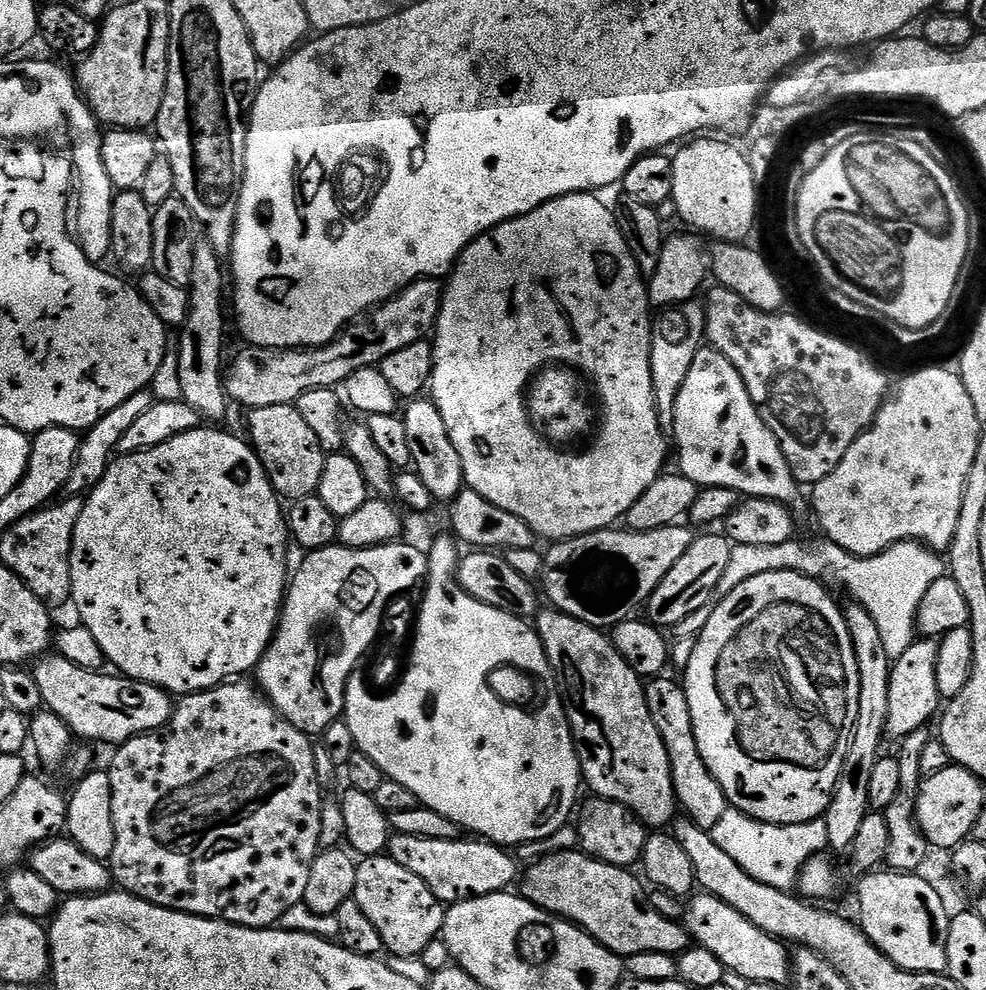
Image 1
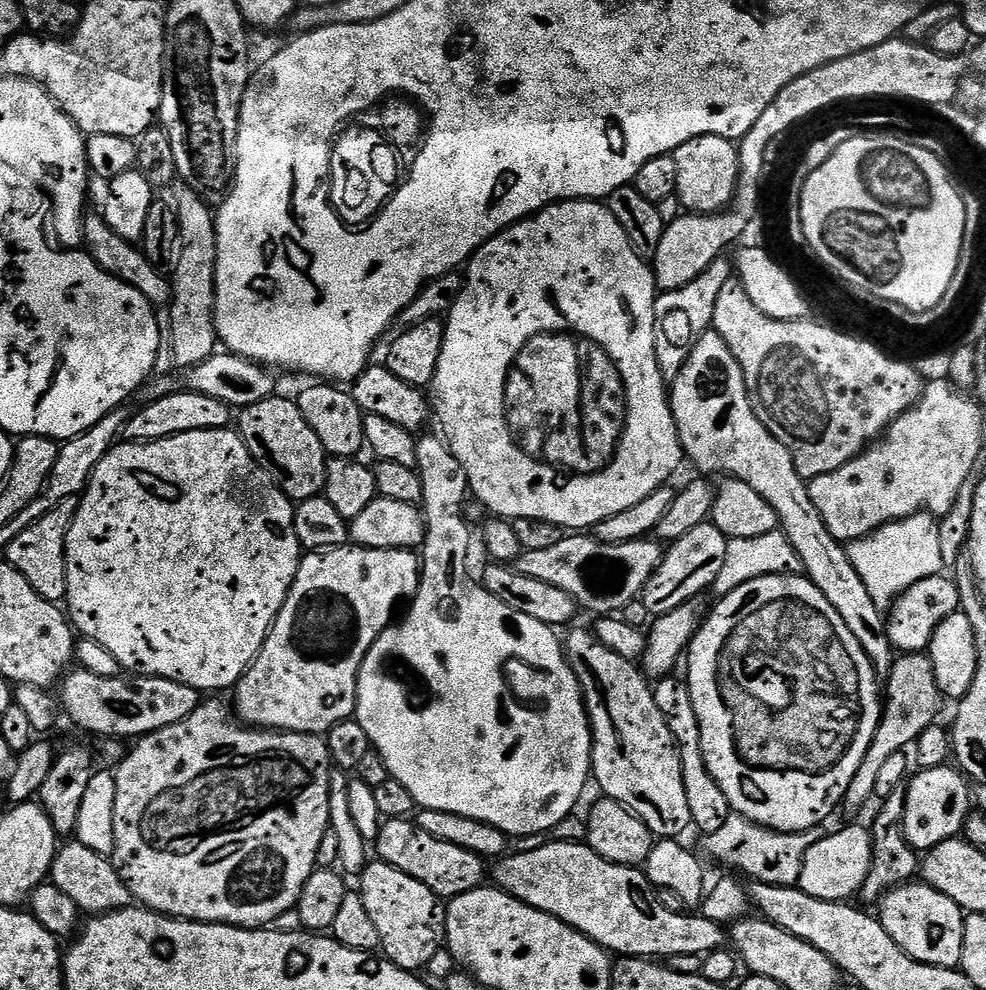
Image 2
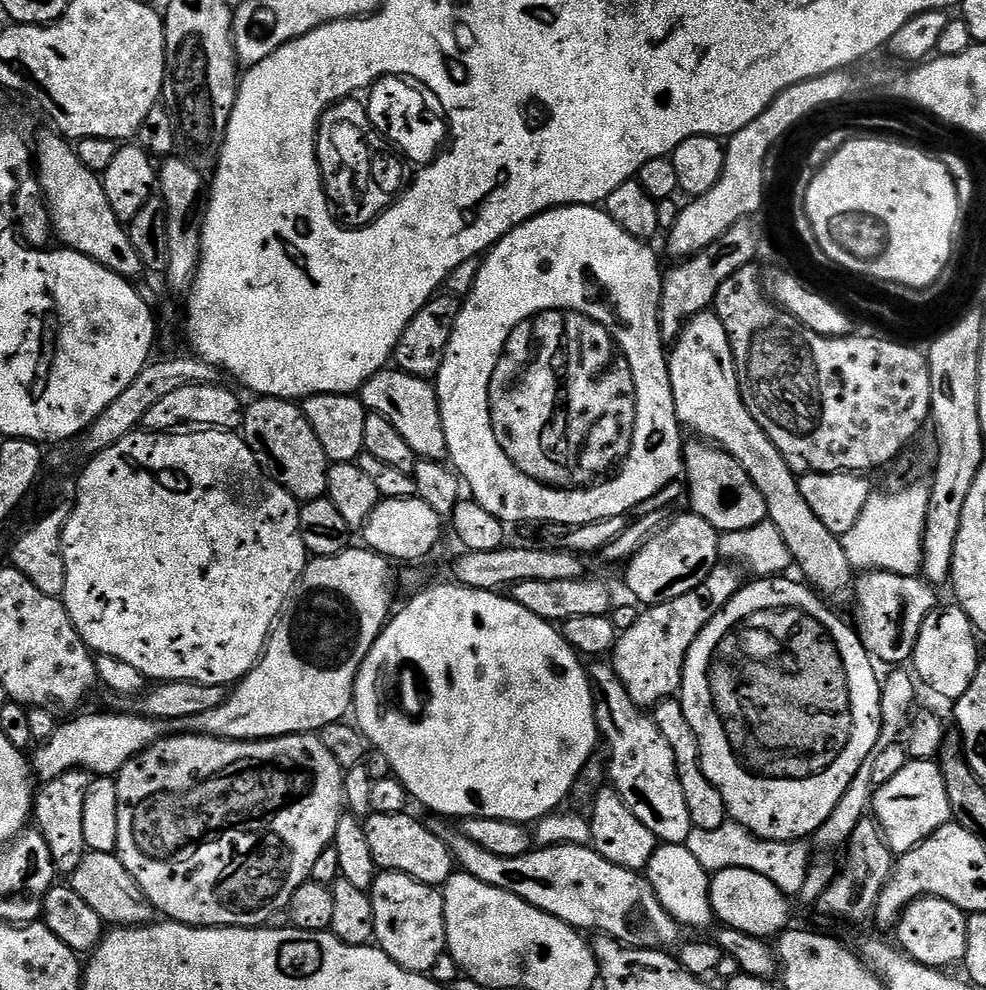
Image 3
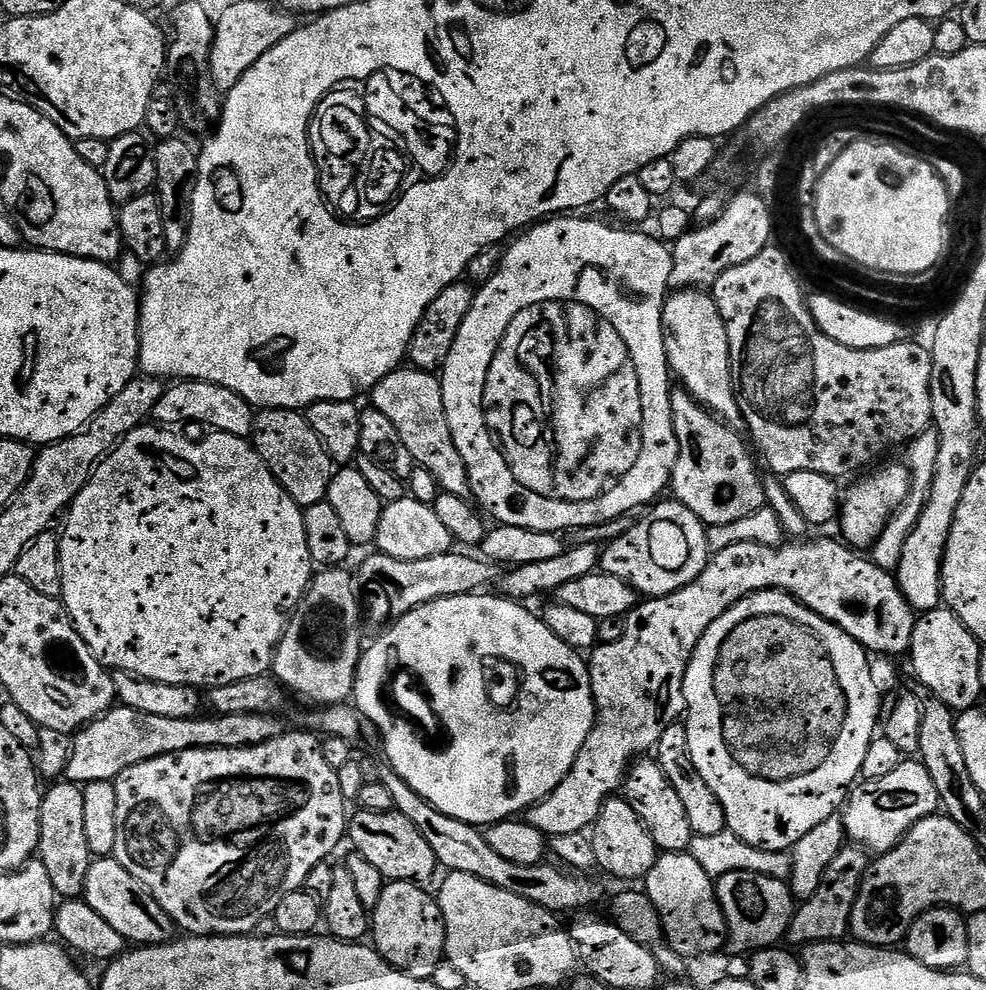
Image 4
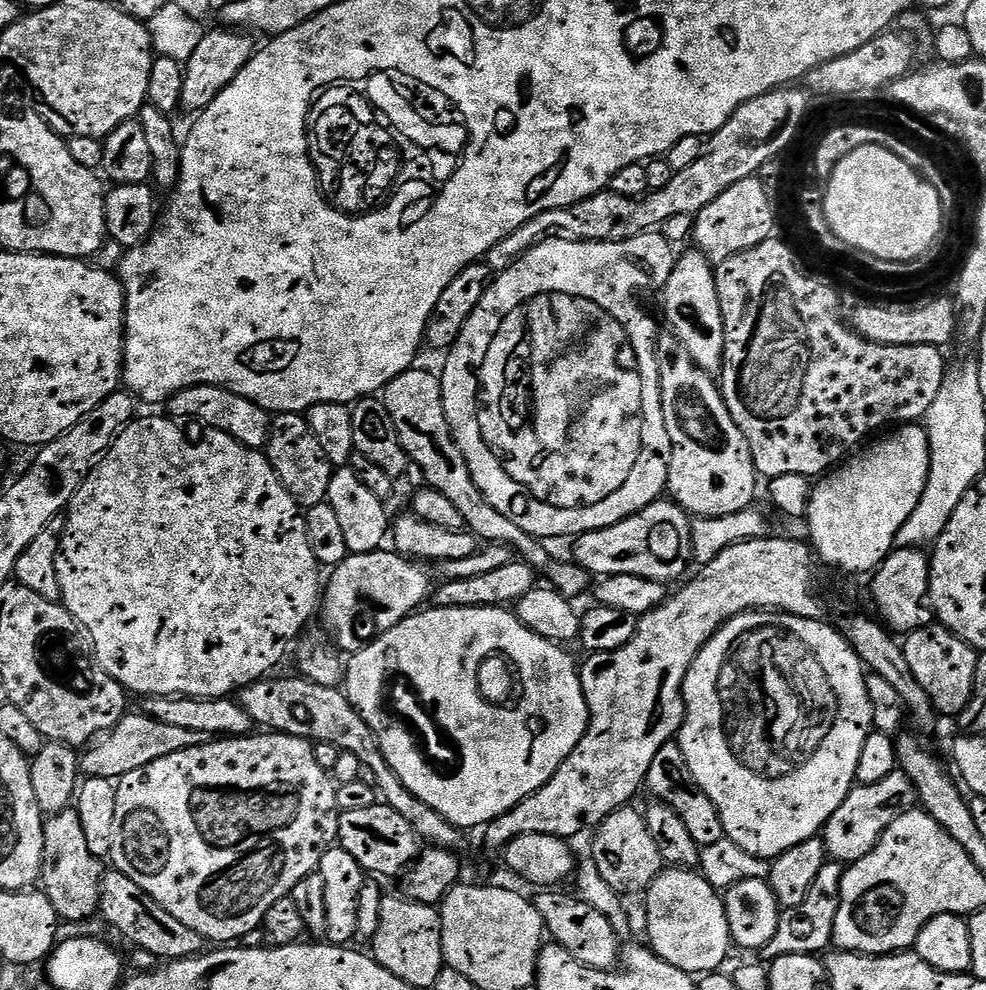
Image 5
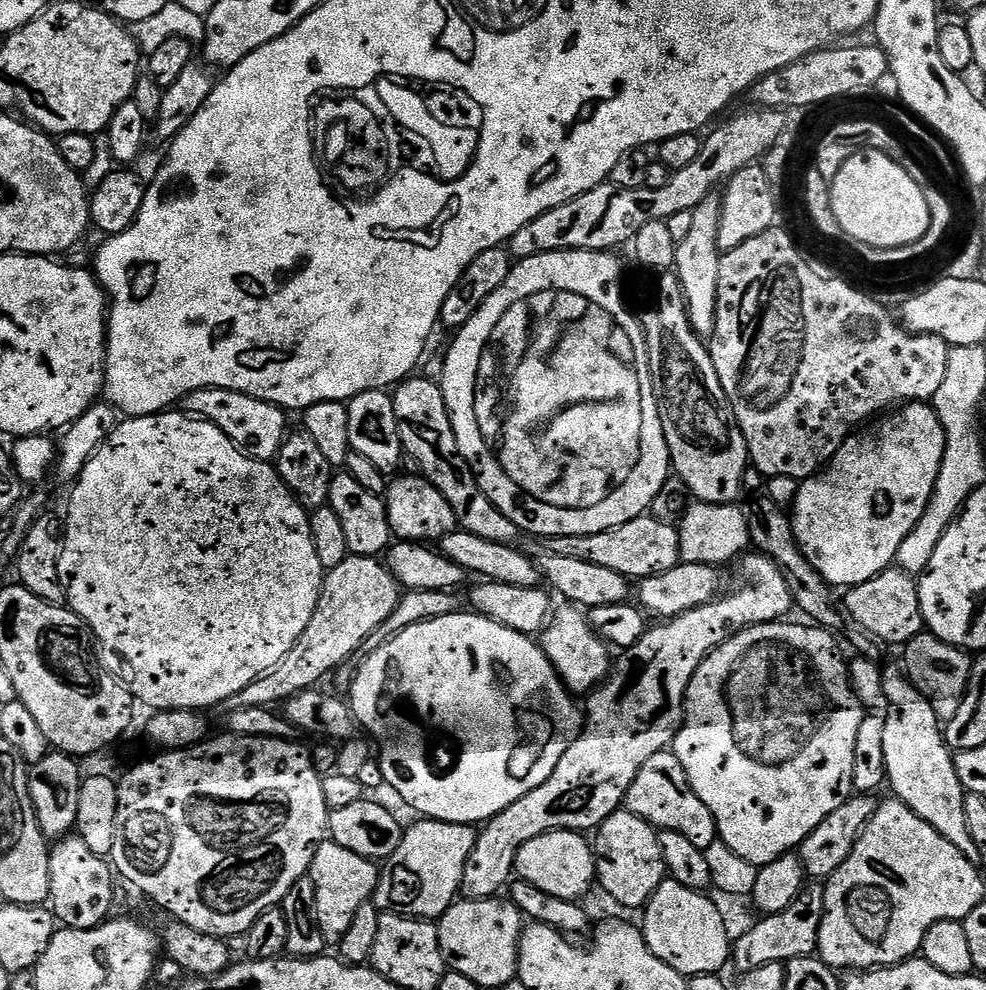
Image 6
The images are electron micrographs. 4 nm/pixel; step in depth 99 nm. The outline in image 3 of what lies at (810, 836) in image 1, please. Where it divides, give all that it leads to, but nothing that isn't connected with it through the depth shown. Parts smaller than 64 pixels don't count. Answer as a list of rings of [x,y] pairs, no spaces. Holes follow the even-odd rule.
[[[725,822],[718,830],[698,830],[693,828],[688,839],[690,854],[709,874],[737,868],[750,870],[768,878],[770,882],[788,898],[799,897],[806,882],[808,869],[814,863],[814,848],[807,839],[803,840],[763,840],[750,830],[735,822]]]

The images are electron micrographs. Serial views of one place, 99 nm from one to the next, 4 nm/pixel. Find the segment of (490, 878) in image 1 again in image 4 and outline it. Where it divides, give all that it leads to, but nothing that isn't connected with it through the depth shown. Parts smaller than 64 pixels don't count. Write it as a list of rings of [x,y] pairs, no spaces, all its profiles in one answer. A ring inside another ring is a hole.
[[[395,810],[390,812],[365,812],[357,811],[357,816],[353,815],[349,819],[346,829],[347,839],[352,839],[355,851],[362,857],[366,858],[366,862],[370,862],[373,866],[383,874],[385,881],[394,880],[411,880],[413,882],[428,882],[435,872],[438,872],[438,865],[434,858],[434,850],[430,850],[430,846],[426,843],[426,838],[422,838],[422,834],[418,834],[418,829],[413,826],[408,819]]]

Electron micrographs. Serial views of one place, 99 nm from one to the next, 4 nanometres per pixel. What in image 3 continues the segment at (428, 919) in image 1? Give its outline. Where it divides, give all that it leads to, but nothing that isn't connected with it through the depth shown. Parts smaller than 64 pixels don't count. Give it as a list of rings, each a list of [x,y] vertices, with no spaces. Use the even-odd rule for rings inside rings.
[[[381,871],[372,884],[370,895],[376,931],[374,940],[378,947],[402,970],[431,973],[434,962],[445,955],[448,946],[443,891],[401,872]]]

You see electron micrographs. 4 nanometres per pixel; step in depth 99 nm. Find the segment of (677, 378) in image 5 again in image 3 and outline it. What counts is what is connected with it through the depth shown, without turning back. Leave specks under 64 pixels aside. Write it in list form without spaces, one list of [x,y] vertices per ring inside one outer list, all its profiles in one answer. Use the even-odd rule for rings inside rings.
[[[692,438],[684,445],[684,471],[683,475],[688,476],[688,500],[691,511],[697,516],[701,516],[710,526],[714,526],[717,532],[733,532],[734,530],[750,530],[750,526],[758,526],[762,521],[768,519],[768,507],[766,498],[754,486],[750,474],[735,458],[724,449],[716,447],[715,444],[709,444],[699,438]]]

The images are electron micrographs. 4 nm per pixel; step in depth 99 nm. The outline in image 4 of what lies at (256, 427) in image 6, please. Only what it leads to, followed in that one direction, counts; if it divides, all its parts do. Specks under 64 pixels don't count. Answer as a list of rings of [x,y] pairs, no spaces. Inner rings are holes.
[[[181,380],[165,387],[162,398],[158,398],[158,406],[154,406],[151,419],[160,426],[180,426],[176,424],[189,420],[192,424],[205,424],[208,430],[248,438],[253,433],[254,409],[242,397],[234,394],[234,390],[226,390],[226,386],[201,380]]]

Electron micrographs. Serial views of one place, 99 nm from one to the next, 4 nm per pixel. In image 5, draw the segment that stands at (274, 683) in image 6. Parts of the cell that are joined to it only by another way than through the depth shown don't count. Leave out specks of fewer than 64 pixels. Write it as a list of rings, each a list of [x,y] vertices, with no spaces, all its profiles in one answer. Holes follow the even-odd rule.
[[[381,550],[366,554],[353,552],[339,566],[331,569],[329,576],[332,577],[329,580],[327,577],[322,592],[323,627],[341,653],[355,654],[360,651],[362,640],[356,637],[356,623],[368,607],[376,611],[372,620],[376,623],[375,631],[381,633],[398,626],[398,622],[411,616],[423,605],[420,604],[423,600],[429,599],[434,584],[428,581],[427,574],[420,568],[423,567],[417,561],[401,556],[395,550]]]

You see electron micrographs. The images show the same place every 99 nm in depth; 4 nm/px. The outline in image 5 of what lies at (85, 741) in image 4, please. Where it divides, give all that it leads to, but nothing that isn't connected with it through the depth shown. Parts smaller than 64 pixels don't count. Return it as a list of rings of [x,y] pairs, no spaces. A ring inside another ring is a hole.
[[[124,715],[109,732],[91,741],[87,749],[89,752],[82,756],[82,772],[85,777],[106,778],[116,782],[120,777],[130,774],[130,770],[142,770],[142,766],[150,766],[150,762],[158,762],[158,758],[209,743],[210,738],[206,734],[169,726],[166,722],[158,722],[153,716],[132,715]]]

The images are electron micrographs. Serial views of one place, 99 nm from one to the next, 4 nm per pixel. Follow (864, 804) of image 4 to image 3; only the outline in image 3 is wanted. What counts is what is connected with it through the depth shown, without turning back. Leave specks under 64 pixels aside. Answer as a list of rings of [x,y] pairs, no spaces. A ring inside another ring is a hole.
[[[909,760],[890,782],[875,789],[871,815],[884,833],[888,849],[897,857],[905,856],[942,826],[952,820],[950,798],[946,798],[946,782],[936,760]]]

